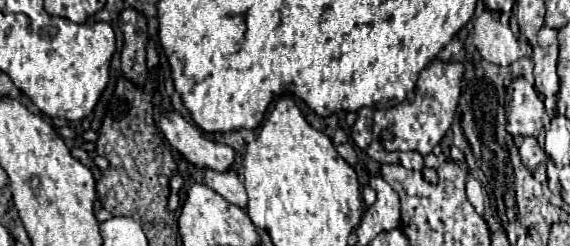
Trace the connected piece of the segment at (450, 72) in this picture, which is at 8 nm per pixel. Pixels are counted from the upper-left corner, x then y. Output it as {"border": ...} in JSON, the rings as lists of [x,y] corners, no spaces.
{"border":[[[432,61],[418,77],[414,99],[404,99],[400,105],[394,105],[386,111],[364,107],[358,111],[358,119],[352,127],[352,139],[360,149],[366,149],[372,141],[378,141],[380,131],[390,129],[394,133],[392,141],[382,141],[386,151],[418,151],[420,155],[428,155],[444,137],[444,133],[452,125],[452,117],[460,97],[460,79],[464,67],[460,63],[442,63]]]}

